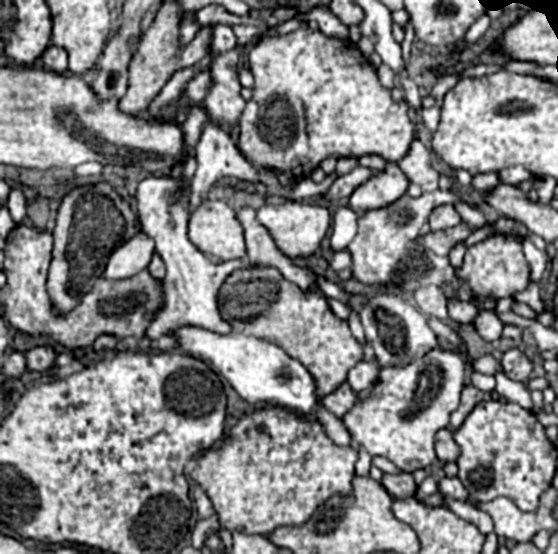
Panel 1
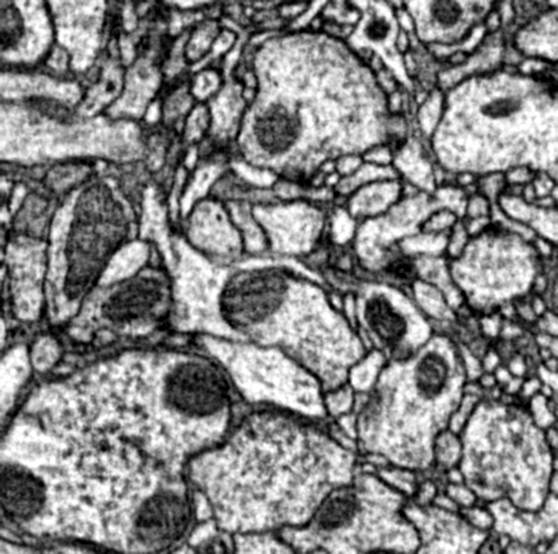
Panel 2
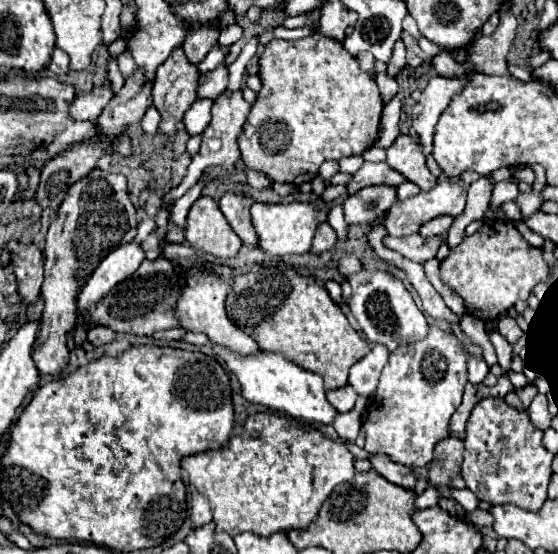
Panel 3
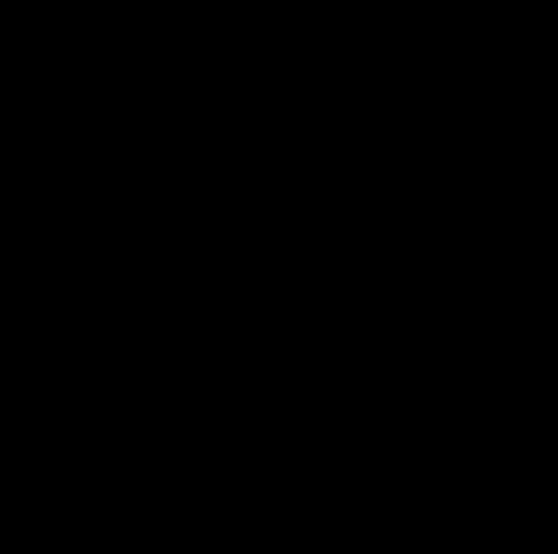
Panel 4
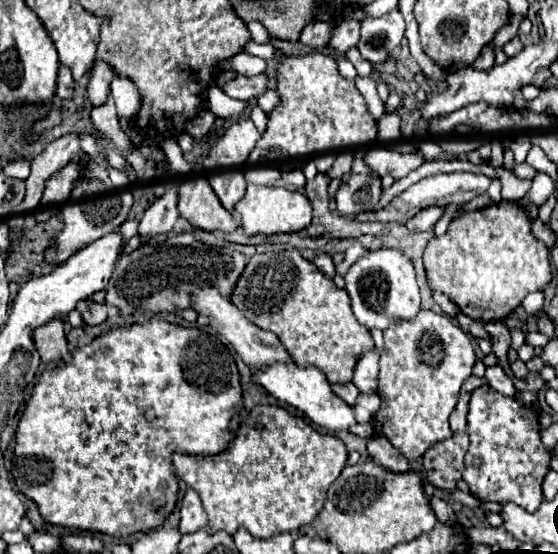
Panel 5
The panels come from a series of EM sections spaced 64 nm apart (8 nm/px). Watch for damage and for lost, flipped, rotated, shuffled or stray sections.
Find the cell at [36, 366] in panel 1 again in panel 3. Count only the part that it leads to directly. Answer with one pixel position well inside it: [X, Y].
[96, 217]

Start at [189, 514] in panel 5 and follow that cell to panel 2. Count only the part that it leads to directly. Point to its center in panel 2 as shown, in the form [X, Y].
[202, 505]

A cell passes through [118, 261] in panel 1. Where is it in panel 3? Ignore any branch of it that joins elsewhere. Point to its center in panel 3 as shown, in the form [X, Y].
[123, 262]

